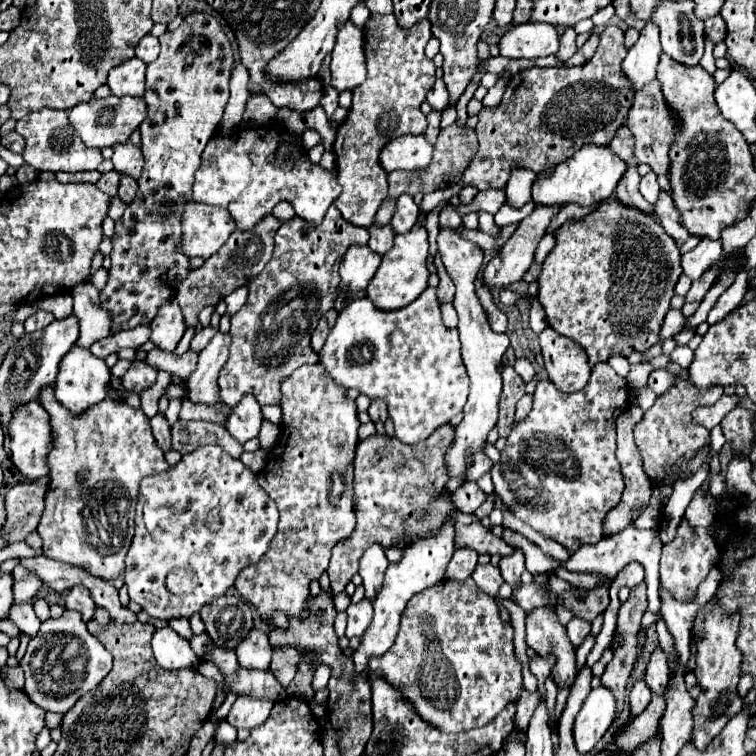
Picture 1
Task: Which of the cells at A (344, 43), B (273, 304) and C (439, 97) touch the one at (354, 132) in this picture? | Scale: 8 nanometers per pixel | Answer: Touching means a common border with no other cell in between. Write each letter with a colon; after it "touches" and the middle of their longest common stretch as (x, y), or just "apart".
A: touches (364, 59)
B: touches (349, 221)
C: touches (430, 90)

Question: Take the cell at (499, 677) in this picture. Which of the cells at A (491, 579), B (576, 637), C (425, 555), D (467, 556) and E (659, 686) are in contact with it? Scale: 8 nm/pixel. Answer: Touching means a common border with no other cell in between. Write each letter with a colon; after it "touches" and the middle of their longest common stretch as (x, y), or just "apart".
A: touches (480, 588)
B: apart
C: touches (399, 626)
D: touches (457, 580)
E: apart

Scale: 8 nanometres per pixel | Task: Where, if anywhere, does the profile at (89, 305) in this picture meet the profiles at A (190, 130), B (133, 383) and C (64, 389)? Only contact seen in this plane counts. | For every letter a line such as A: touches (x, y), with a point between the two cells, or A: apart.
A: touches (107, 312)
B: apart
C: touches (81, 347)

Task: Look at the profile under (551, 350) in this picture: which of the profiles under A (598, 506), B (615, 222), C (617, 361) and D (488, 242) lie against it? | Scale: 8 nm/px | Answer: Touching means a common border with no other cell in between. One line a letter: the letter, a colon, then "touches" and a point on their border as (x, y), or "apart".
A: touches (573, 391)
B: touches (575, 342)
C: apart
D: apart

